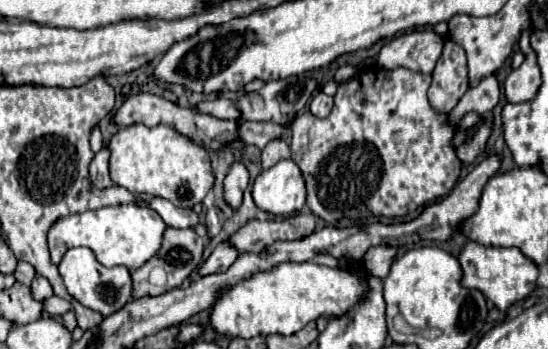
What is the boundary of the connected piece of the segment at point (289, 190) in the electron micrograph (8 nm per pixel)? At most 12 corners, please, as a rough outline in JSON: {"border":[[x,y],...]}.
{"border":[[292,159],[262,171],[254,203],[272,215],[292,215],[306,187]]}

